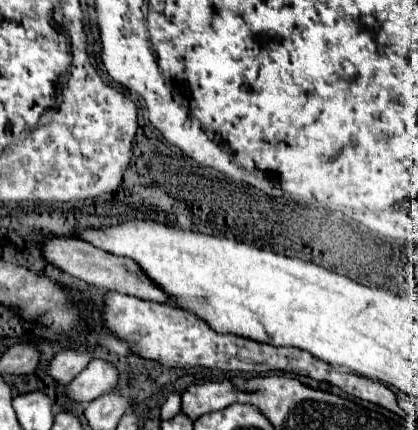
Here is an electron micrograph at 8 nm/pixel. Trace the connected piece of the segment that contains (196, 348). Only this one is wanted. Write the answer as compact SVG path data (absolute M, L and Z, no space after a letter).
M104 292L104 306L102 306L100 322L110 334L114 334L118 340L128 344L128 348L134 354L138 354L138 356L142 356L146 360L154 360L154 362L158 362L158 364L162 364L166 368L194 368L194 366L212 368L212 364L214 364L218 370L224 370L224 372L274 372L274 370L294 372L298 376L308 376L308 378L314 378L318 382L328 382L332 386L338 386L340 390L344 390L346 394L350 394L354 398L360 398L360 400L378 404L378 406L382 406L382 408L386 408L390 412L396 412L396 396L394 396L394 392L388 390L380 382L362 378L358 374L336 372L330 364L310 356L308 352L302 352L300 348L274 348L274 346L260 344L260 342L254 342L254 340L248 340L248 338L242 338L242 336L234 336L234 334L216 334L206 322L202 322L194 314L180 312L178 308L168 306L168 304L146 302L146 300L140 300L140 298L134 298L134 296L124 296L124 294L118 294L118 292Z

